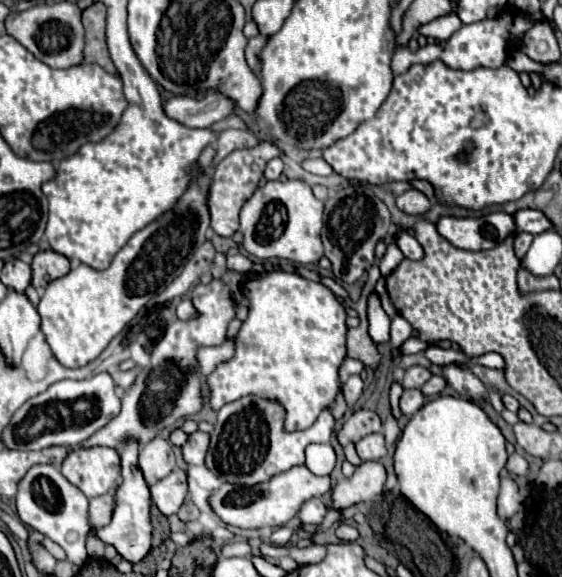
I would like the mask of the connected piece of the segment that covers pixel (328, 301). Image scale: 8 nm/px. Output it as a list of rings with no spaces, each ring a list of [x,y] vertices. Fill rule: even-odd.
[[[270,271],[262,277],[248,277],[244,283],[244,295],[250,299],[250,315],[242,323],[242,329],[236,337],[236,355],[228,363],[220,363],[214,373],[208,377],[212,395],[212,409],[220,409],[222,405],[244,397],[244,395],[260,395],[282,401],[286,409],[286,429],[298,431],[310,427],[318,413],[324,407],[334,405],[334,397],[340,389],[338,385],[338,367],[346,357],[346,311],[336,301],[334,293],[322,283],[308,281],[298,273],[286,271]]]

